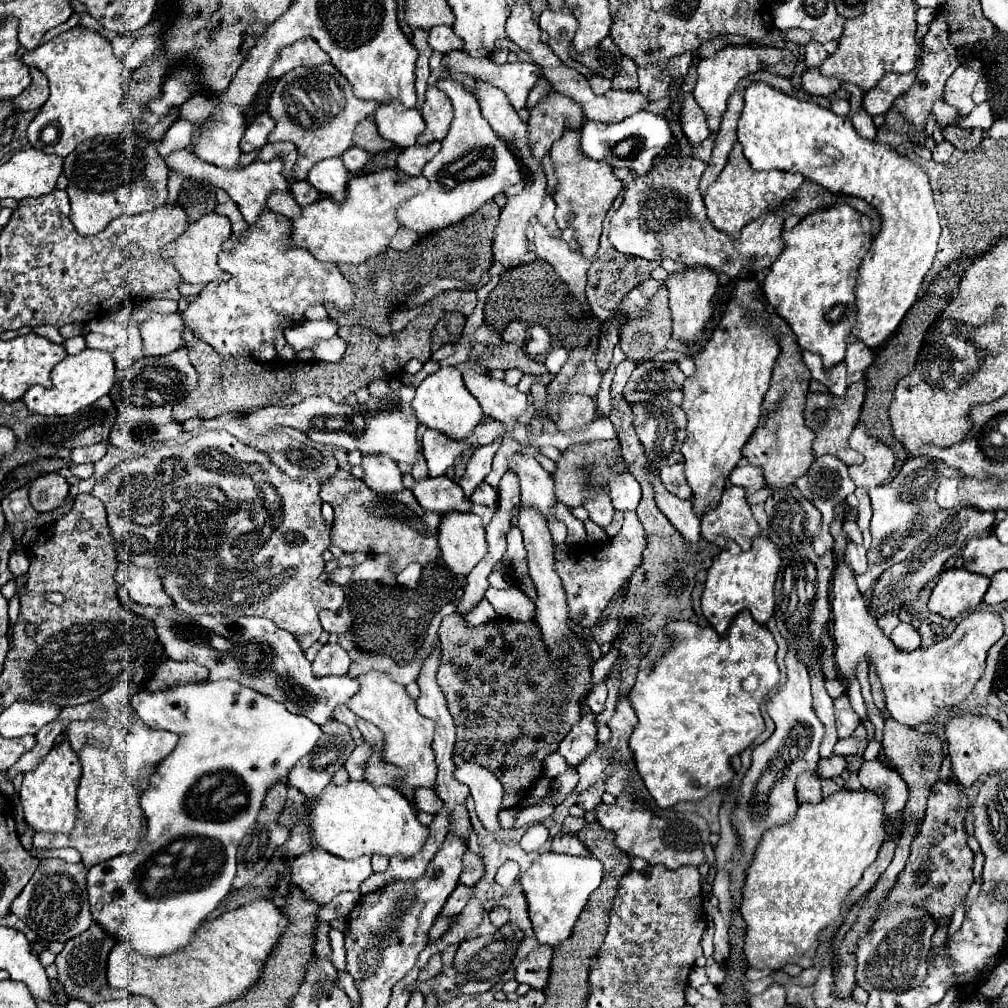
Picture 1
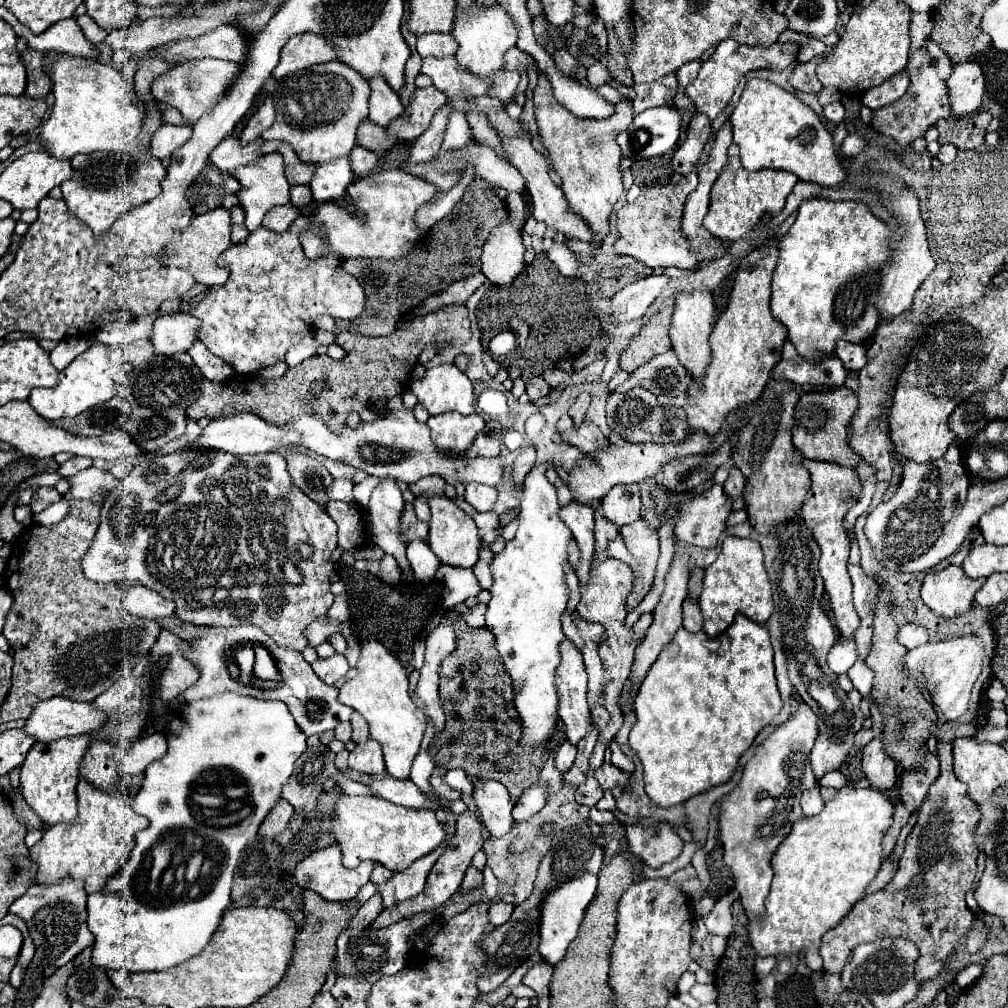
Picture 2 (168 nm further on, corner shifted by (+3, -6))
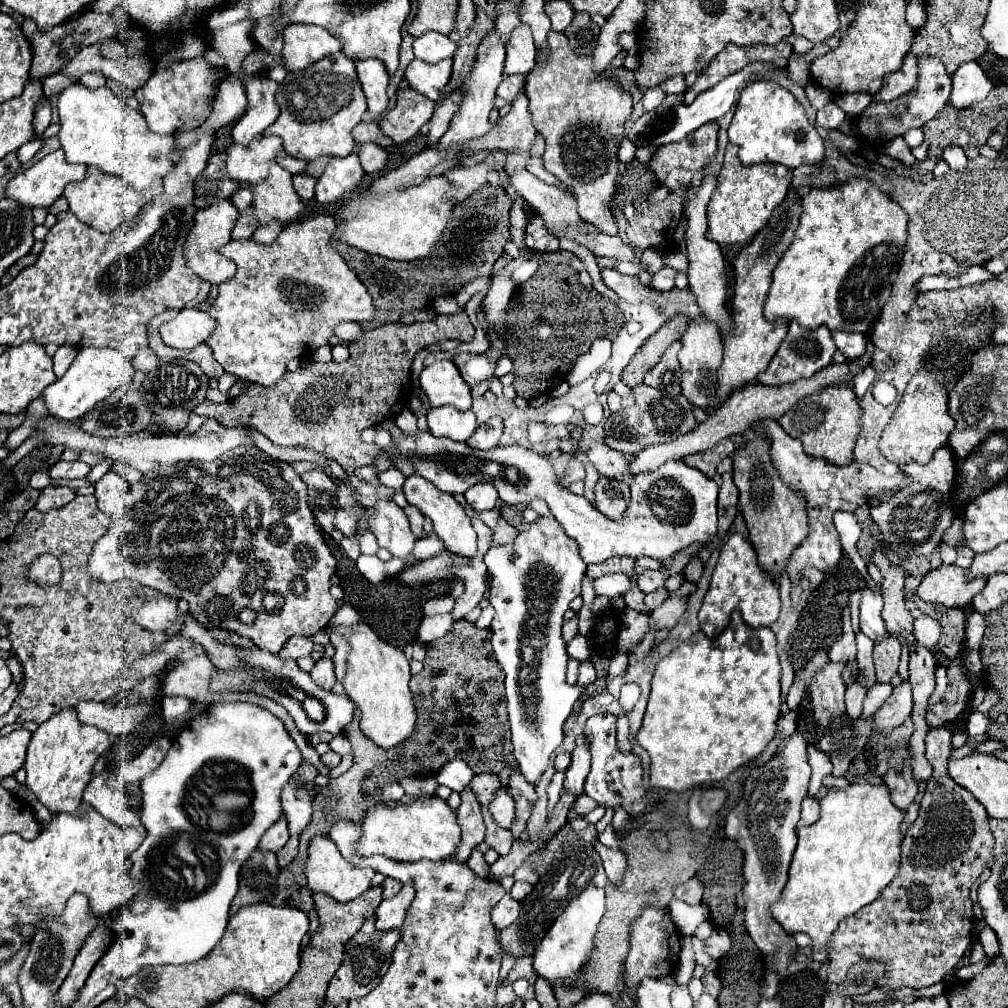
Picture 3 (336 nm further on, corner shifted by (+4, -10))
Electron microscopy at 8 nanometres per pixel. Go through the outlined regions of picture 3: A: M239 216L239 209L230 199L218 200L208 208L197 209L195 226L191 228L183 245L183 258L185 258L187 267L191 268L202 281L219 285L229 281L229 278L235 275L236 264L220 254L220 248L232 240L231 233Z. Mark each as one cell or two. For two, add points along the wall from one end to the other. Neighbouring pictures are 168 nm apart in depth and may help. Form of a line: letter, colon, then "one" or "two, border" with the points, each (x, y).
A: one

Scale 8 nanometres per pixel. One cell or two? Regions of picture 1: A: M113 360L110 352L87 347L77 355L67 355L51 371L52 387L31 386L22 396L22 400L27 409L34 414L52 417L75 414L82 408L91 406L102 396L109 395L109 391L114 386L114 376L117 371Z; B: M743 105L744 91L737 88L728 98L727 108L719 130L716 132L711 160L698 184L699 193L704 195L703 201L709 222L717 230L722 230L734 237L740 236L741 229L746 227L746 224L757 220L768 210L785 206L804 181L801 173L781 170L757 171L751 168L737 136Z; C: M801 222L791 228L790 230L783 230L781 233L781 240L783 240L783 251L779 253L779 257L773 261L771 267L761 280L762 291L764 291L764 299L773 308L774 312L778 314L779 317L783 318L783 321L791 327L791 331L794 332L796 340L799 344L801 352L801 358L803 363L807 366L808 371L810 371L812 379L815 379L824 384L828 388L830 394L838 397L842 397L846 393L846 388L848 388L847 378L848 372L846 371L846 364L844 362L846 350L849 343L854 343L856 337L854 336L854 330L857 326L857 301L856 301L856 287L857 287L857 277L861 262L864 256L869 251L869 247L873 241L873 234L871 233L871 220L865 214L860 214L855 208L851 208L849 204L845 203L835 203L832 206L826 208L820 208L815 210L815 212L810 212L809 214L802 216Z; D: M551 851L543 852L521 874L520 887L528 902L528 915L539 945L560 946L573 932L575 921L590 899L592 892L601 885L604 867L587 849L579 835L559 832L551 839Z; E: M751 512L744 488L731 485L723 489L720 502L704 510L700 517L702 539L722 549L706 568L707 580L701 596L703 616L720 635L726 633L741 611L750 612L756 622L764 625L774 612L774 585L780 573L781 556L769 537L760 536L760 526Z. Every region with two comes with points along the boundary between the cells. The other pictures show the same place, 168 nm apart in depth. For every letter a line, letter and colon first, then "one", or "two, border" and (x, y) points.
A: one
B: two, border (738, 141), (732, 146), (726, 163), (717, 177), (708, 186), (705, 194)
C: two, border (802, 350), (807, 349), (817, 354), (824, 366), (832, 366), (841, 360), (843, 361)
D: two, border (551, 851), (572, 855), (592, 857)
E: two, border (759, 536), (757, 535), (750, 542), (746, 550), (732, 539), (725, 543), (723, 549)

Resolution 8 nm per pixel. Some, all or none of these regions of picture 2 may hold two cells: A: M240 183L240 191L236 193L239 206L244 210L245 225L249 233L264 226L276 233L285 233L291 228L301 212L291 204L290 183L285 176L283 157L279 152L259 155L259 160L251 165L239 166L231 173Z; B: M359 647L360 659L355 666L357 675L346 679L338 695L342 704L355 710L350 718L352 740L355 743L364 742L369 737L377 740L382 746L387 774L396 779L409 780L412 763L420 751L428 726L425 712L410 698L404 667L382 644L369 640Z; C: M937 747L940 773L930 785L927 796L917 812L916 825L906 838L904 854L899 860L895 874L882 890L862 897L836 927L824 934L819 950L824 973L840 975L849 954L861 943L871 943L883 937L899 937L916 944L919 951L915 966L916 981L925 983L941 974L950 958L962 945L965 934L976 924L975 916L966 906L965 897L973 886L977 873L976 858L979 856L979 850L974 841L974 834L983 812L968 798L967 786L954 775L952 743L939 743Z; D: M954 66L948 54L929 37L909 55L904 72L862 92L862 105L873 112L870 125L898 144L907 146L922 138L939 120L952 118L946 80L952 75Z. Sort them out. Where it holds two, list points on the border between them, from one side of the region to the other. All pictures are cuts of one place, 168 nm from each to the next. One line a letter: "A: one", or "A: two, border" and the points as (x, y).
A: two, border (290, 203), (272, 207), (263, 216), (261, 225)
B: two, border (355, 710), (367, 724), (369, 736)
C: one
D: two, border (904, 71), (909, 80), (904, 93), (888, 105), (872, 111)

